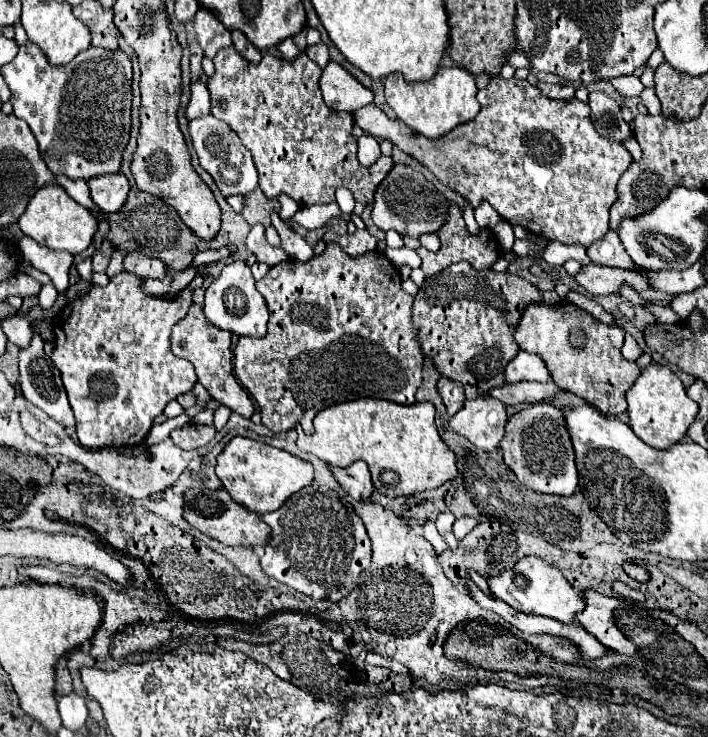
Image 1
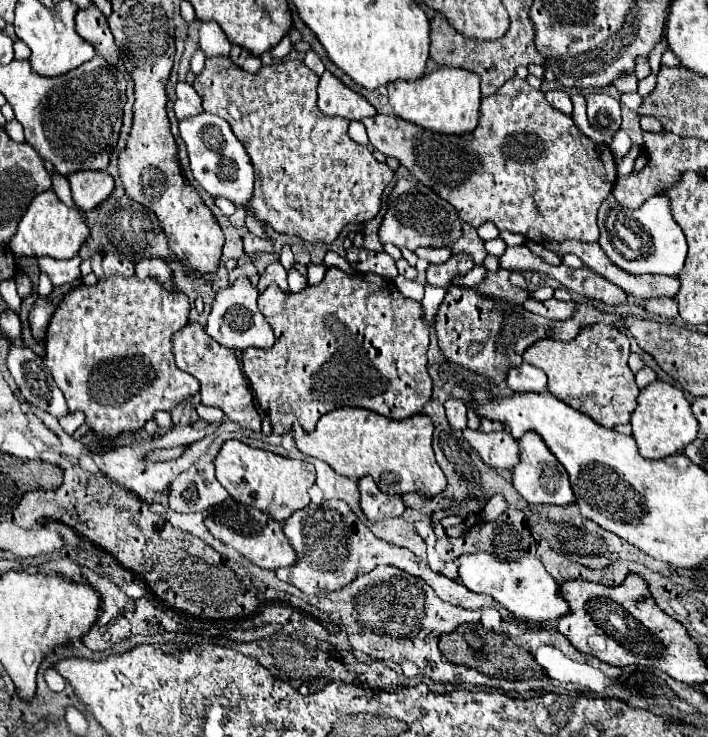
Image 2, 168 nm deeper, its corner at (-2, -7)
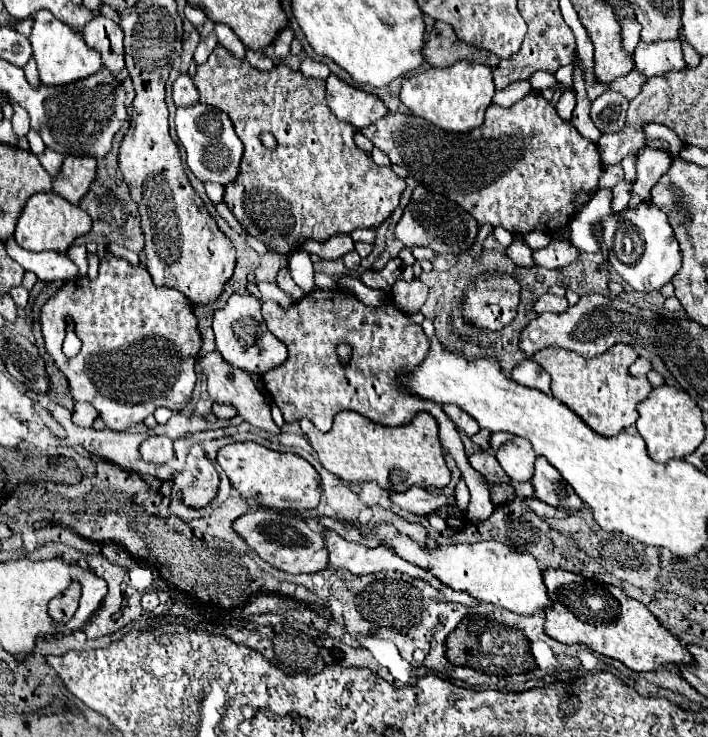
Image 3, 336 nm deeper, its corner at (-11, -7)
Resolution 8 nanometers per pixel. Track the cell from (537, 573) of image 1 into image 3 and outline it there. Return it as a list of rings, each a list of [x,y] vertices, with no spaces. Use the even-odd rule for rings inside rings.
[[[321,516],[319,524],[327,530],[337,532],[339,536],[343,536],[349,542],[355,542],[355,544],[361,544],[367,548],[387,546],[389,550],[399,554],[399,558],[403,558],[423,570],[429,570],[445,586],[467,592],[469,596],[477,598],[479,602],[489,602],[493,606],[499,606],[499,608],[505,608],[505,610],[511,610],[511,612],[517,612],[523,616],[531,616],[531,614],[551,606],[547,588],[543,586],[539,562],[531,554],[521,554],[517,550],[511,550],[509,546],[503,546],[501,542],[483,540],[483,542],[473,542],[473,544],[443,544],[443,546],[429,550],[429,548],[419,546],[415,540],[411,540],[409,536],[395,530],[395,526],[385,524],[385,522],[381,522],[373,528],[367,528],[367,526],[353,524],[341,516]]]

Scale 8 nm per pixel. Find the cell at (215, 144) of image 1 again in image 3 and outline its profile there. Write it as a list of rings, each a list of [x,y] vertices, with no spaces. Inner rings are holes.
[[[201,102],[197,106],[177,108],[175,128],[177,128],[177,136],[187,152],[187,166],[201,182],[229,184],[237,178],[239,162],[243,156],[243,144],[237,138],[233,124],[223,110],[213,108],[209,104],[201,104]]]

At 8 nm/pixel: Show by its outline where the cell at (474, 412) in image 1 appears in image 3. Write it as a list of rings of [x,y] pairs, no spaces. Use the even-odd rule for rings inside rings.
[[[519,436],[513,438],[513,442],[509,442],[497,450],[495,458],[511,480],[515,480],[515,482],[531,480],[537,454],[533,452],[533,446],[525,438],[519,438]]]

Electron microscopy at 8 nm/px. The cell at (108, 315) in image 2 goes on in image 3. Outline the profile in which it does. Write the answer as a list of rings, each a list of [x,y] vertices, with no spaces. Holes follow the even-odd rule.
[[[107,252],[101,260],[99,276],[95,280],[89,280],[85,276],[67,280],[43,304],[39,322],[45,338],[45,350],[69,380],[73,398],[77,402],[93,404],[111,430],[127,430],[129,426],[143,422],[145,416],[153,414],[159,406],[165,406],[169,410],[183,410],[183,406],[189,404],[197,380],[193,364],[203,346],[201,334],[197,330],[197,318],[189,300],[175,288],[155,286],[143,264],[133,266],[125,258],[117,258]],[[67,316],[73,318],[77,326],[77,338],[83,344],[79,354],[73,358],[67,358],[61,350]]]

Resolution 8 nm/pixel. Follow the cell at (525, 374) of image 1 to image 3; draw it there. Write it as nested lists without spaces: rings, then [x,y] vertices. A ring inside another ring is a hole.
[[[531,358],[519,362],[513,372],[511,372],[511,378],[517,382],[517,384],[523,384],[527,388],[537,388],[541,392],[547,392],[551,394],[549,390],[549,374],[537,364],[533,362]]]

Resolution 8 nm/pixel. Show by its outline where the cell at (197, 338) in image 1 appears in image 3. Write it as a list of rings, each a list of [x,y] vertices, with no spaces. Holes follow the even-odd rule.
[[[211,352],[211,354],[203,356],[199,362],[201,362],[203,372],[207,374],[209,394],[213,396],[213,400],[215,400],[217,404],[231,404],[231,406],[235,406],[235,408],[239,410],[239,416],[241,416],[245,422],[249,422],[249,424],[253,424],[253,426],[257,426],[257,428],[263,428],[263,430],[267,430],[267,432],[271,432],[271,434],[281,434],[279,426],[277,426],[277,424],[273,422],[273,418],[271,418],[271,410],[269,410],[269,404],[267,404],[265,396],[257,390],[253,378],[251,378],[247,372],[243,372],[243,370],[239,370],[239,368],[233,368],[229,362],[225,362],[225,360],[221,358],[219,352]]]

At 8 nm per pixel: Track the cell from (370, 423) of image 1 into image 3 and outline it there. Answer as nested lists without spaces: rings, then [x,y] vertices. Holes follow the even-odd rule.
[[[339,412],[329,432],[319,432],[309,420],[301,420],[299,424],[319,462],[343,482],[377,482],[385,490],[405,492],[411,486],[425,490],[445,488],[451,480],[437,438],[437,422],[429,412],[419,412],[409,424],[395,428],[369,422],[357,412]]]

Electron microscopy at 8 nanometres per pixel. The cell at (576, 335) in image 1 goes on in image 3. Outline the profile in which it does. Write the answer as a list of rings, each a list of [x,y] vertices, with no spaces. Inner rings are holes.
[[[615,344],[597,358],[581,358],[575,352],[557,346],[533,354],[533,360],[551,376],[553,396],[601,436],[617,436],[627,426],[633,426],[637,420],[635,406],[653,390],[647,378],[635,378],[629,374],[629,366],[637,358],[639,354],[629,344]]]

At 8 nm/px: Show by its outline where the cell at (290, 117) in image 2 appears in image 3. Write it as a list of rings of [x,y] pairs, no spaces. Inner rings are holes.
[[[217,46],[205,64],[197,66],[193,82],[199,92],[199,100],[211,104],[229,114],[239,140],[243,142],[243,162],[239,164],[237,182],[225,186],[223,200],[245,228],[249,236],[261,240],[269,250],[279,254],[291,254],[299,248],[299,240],[327,240],[333,234],[351,234],[355,228],[375,228],[391,216],[399,206],[401,194],[407,188],[391,168],[377,166],[363,150],[353,142],[355,128],[349,122],[337,120],[325,100],[325,82],[305,78],[303,74],[277,64],[269,72],[255,70],[247,60],[237,60],[227,48]],[[271,132],[277,138],[277,148],[263,148],[259,134]]]

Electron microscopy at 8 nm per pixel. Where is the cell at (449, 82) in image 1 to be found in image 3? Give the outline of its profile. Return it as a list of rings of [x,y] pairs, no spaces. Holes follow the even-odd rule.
[[[459,60],[447,68],[427,68],[403,80],[401,102],[437,128],[449,132],[469,132],[483,124],[483,114],[495,96],[493,72],[487,64]]]

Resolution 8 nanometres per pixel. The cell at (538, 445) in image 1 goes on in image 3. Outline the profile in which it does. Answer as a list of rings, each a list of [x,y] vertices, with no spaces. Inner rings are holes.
[[[541,456],[535,462],[535,474],[533,474],[531,484],[535,486],[537,498],[541,502],[547,502],[549,506],[565,508],[565,510],[583,508],[581,498],[571,490],[571,486],[567,486],[567,482],[563,482],[559,472]]]

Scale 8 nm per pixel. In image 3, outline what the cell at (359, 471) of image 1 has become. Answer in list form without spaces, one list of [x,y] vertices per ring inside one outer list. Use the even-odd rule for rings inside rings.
[[[413,486],[409,488],[407,492],[403,494],[391,494],[391,500],[413,512],[413,514],[421,514],[421,516],[427,516],[431,512],[437,512],[439,508],[443,506],[449,506],[455,502],[455,496],[443,496],[443,494],[435,494],[435,492],[427,492],[425,488],[419,488],[419,486]]]

